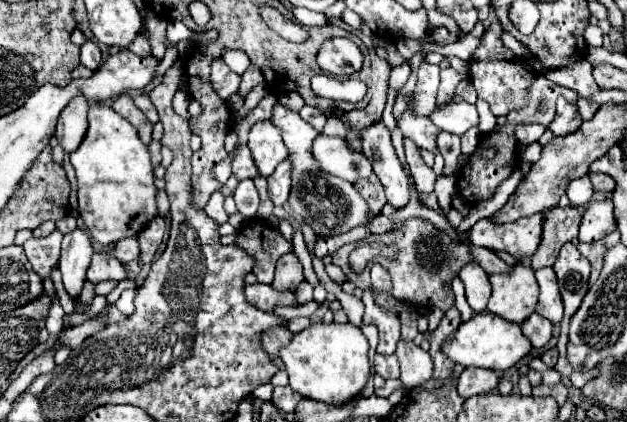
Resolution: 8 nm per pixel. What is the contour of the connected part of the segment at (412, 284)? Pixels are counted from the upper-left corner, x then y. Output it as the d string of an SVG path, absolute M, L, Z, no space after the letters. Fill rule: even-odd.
M409 218L403 228L385 232L385 234L371 234L365 242L381 242L381 244L393 244L397 246L397 258L381 258L381 264L389 270L393 280L393 298L407 300L415 306L439 306L443 312L453 306L453 292L445 290L445 284L451 284L451 280L459 274L459 270L469 262L477 260L485 272L511 272L513 266L505 264L493 250L479 248L479 246L463 246L461 242L453 242L445 232L437 230L431 222L423 218Z

